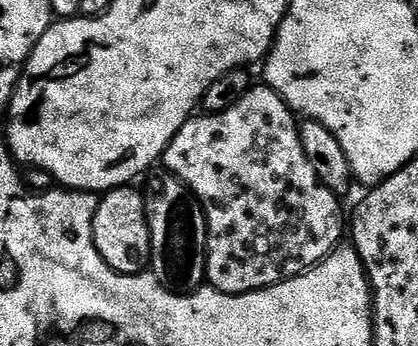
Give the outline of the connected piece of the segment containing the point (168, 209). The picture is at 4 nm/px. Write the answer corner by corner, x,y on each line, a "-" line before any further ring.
171,172
147,177
148,189
142,195
152,239
151,275
164,288
177,294
195,292
206,280
208,269
208,223
204,207
184,183

